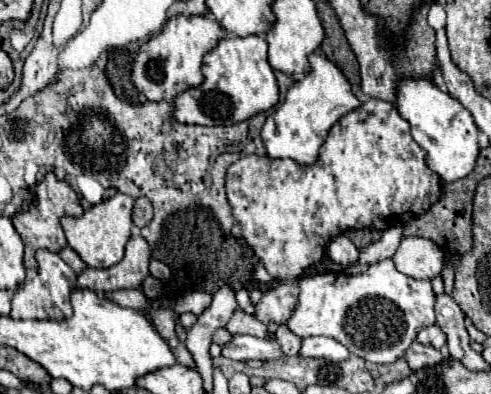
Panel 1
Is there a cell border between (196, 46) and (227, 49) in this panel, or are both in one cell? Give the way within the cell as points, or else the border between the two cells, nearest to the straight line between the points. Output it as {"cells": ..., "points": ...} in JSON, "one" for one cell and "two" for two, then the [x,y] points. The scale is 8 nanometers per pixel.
{"cells":"two","points":[[175,97],[183,94],[186,90],[200,87],[203,84],[202,64],[204,56],[211,52],[218,45],[218,42],[227,38],[228,35]]}

